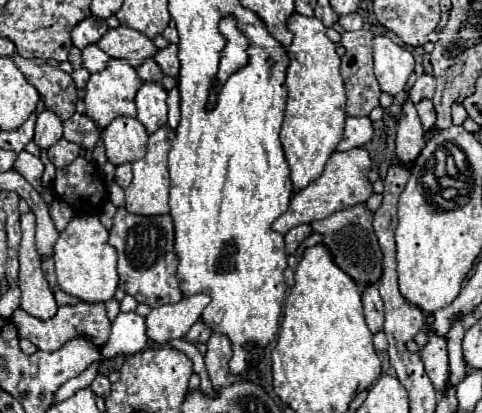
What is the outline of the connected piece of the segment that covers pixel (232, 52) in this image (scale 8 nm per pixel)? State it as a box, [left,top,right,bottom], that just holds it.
[218,17,248,85]

